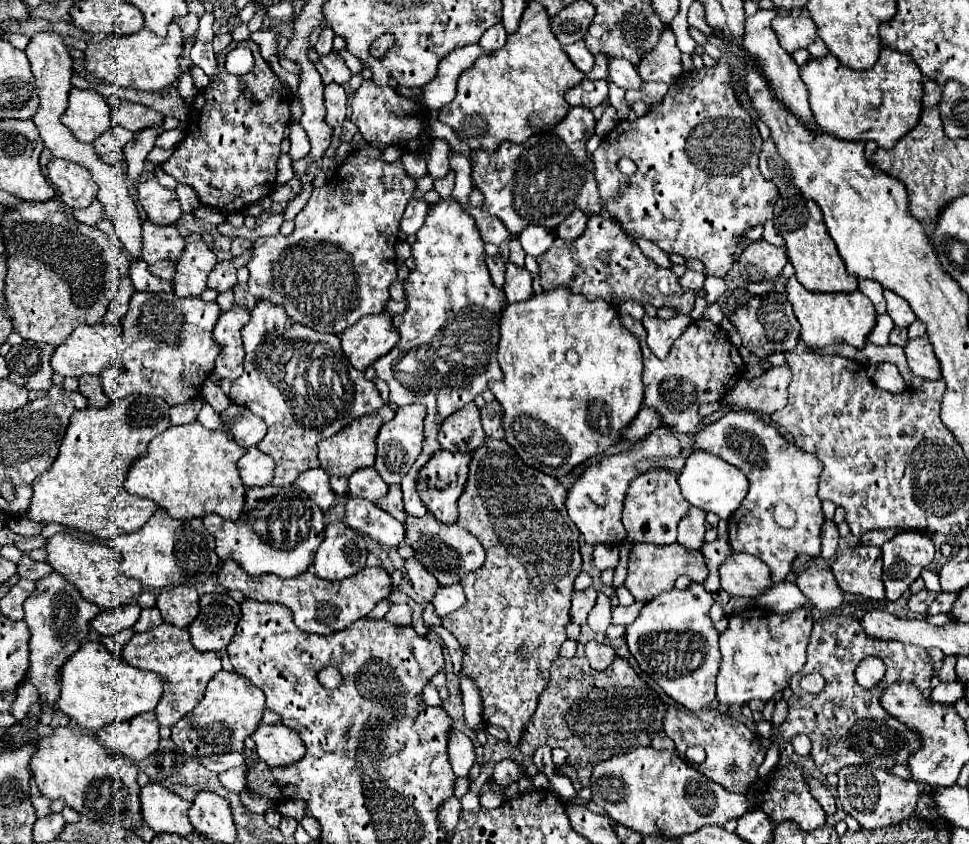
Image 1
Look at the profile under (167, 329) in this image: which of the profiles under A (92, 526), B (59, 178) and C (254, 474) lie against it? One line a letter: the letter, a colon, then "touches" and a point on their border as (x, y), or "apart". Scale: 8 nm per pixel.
A: touches (143, 394)
B: apart
C: apart

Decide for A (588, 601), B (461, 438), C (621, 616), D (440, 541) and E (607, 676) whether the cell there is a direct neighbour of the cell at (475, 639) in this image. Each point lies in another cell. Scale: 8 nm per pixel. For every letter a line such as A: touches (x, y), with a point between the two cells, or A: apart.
A: touches (570, 606)
B: touches (479, 446)
C: apart
D: touches (480, 545)
E: touches (537, 701)

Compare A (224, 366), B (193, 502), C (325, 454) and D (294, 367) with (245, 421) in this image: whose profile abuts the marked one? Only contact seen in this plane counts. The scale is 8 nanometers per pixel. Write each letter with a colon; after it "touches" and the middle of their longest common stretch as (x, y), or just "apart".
A: apart
B: touches (237, 442)
C: apart
D: touches (256, 415)

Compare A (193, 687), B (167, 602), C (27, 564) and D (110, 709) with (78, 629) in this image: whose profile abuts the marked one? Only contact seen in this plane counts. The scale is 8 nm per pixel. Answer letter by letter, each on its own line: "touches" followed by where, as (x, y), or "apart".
A: apart
B: apart
C: touches (44, 576)
D: touches (58, 670)

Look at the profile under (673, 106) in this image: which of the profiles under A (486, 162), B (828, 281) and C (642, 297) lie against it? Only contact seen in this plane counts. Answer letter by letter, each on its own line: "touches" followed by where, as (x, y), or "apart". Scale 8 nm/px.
A: touches (597, 184)
B: touches (774, 206)
C: touches (620, 223)

